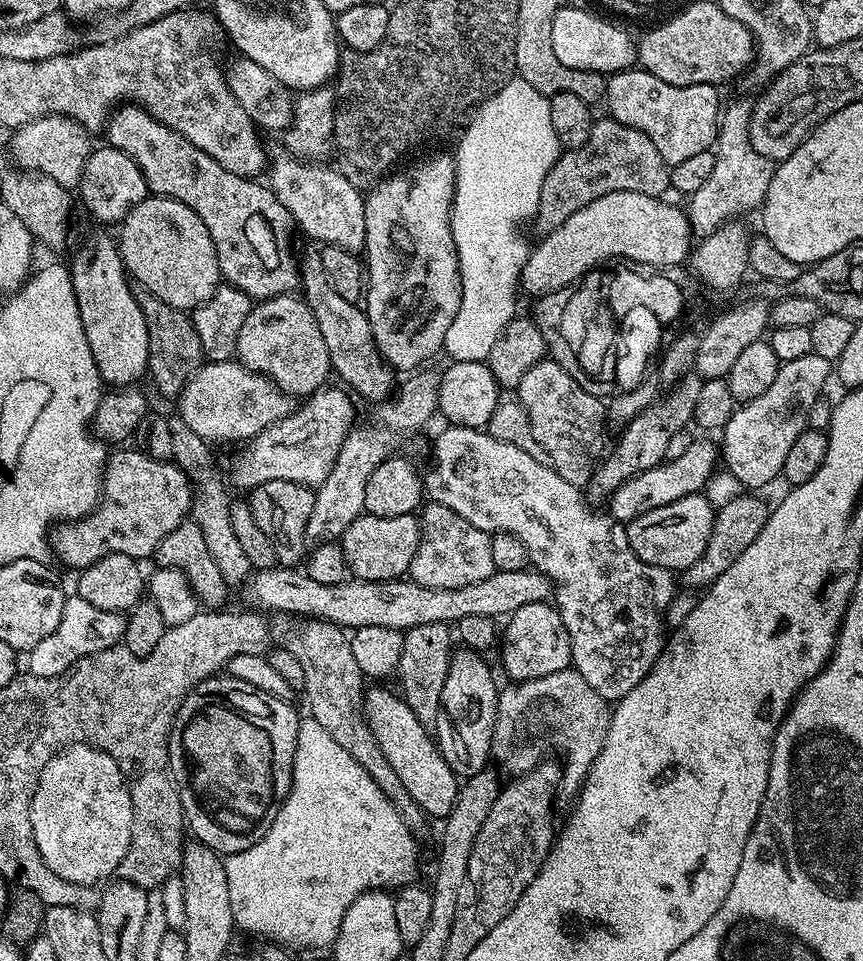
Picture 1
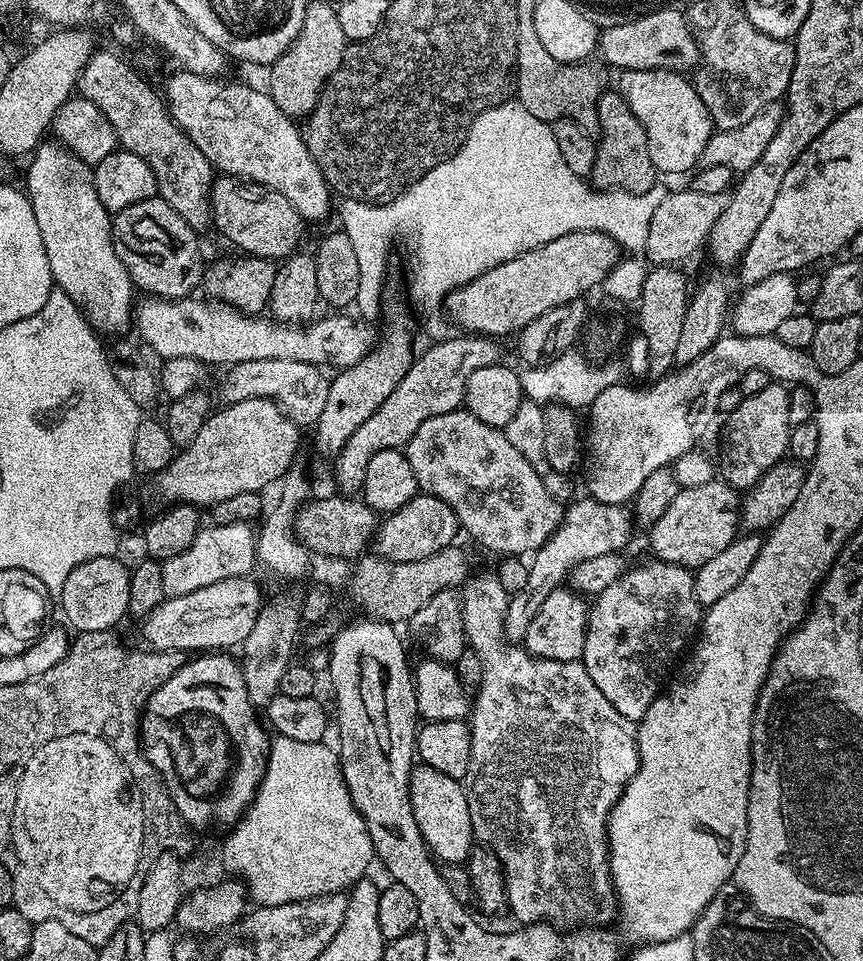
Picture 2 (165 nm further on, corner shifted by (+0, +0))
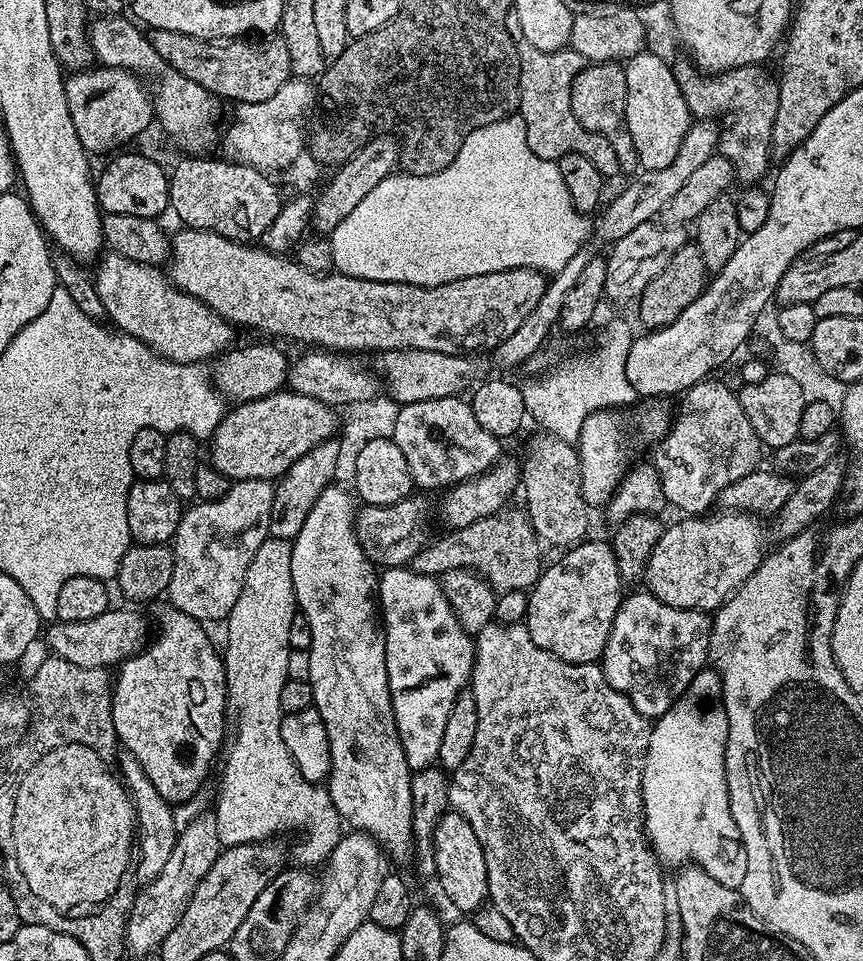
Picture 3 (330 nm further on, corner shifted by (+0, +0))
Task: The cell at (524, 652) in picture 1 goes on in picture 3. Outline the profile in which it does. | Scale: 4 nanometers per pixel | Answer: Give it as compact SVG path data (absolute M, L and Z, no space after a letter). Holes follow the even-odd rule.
M585 539L579 544L571 545L565 556L560 556L552 565L545 567L536 585L528 592L528 615L526 623L530 638L542 650L554 654L571 664L594 664L603 657L614 618L620 609L620 602L626 595L626 585L620 578L618 558L607 539Z

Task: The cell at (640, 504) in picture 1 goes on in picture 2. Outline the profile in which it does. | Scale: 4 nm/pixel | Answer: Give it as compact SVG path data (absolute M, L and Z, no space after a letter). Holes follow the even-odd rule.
M591 498L578 500L564 508L564 517L552 537L533 553L525 585L509 597L506 618L503 619L504 634L508 630L508 624L512 624L512 628L524 628L524 633L527 633L539 608L550 598L553 590L565 583L568 573L574 566L578 566L578 562L586 562L586 558L599 558L601 554L623 553L624 547L631 542L632 528L634 529L631 507L623 504L608 505Z

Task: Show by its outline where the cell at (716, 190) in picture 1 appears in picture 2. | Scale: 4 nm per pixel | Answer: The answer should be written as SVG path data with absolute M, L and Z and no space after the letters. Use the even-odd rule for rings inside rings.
M685 190L685 192L669 191L668 197L654 210L654 218L650 218L650 234L646 238L643 251L656 266L676 266L679 260L688 260L696 251L703 249L708 243L708 235L722 210L728 205L725 194L702 194Z

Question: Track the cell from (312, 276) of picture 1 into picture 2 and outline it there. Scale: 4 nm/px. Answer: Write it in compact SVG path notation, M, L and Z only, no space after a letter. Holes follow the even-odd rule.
M217 175L212 181L212 224L217 228L230 243L233 249L249 256L261 256L273 262L283 262L301 247L300 235L306 228L305 221L301 220L298 210L282 198L274 190L270 190L261 184L245 182L243 179L234 176Z

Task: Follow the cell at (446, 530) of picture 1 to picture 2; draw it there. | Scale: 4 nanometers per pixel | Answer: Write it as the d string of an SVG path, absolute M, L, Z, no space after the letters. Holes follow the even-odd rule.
M491 571L475 576L473 575L462 588L464 639L471 651L478 654L484 671L480 679L480 687L474 696L474 703L470 708L472 730L470 766L462 778L464 791L468 794L473 837L487 851L494 853L500 859L500 867L504 869L504 879L508 885L507 907L510 912L512 908L513 914L520 919L521 925L550 924L561 930L611 925L608 923L611 920L613 923L618 916L618 901L616 888L612 885L612 871L608 861L608 815L612 813L613 806L624 793L624 787L632 781L634 774L640 769L640 742L637 725L631 720L622 718L622 714L618 714L618 710L610 706L602 690L594 686L594 678L590 678L590 674L580 660L571 660L561 664L557 660L538 660L528 653L527 648L513 646L509 643L503 632L503 619L506 618L510 594L502 590L502 582L498 582L498 578Z

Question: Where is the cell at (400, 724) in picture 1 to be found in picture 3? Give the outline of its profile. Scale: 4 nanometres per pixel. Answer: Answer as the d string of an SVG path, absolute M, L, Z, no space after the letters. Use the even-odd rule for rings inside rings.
M447 811L438 822L435 831L434 862L436 863L435 879L440 880L444 896L460 912L475 913L476 909L485 907L488 900L488 875L486 874L486 854L482 854L482 842L474 834L470 822L457 812Z

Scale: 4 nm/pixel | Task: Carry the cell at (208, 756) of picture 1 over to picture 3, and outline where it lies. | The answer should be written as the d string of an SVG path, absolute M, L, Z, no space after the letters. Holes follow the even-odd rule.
M167 602L153 603L151 608L151 619L155 627L156 624L160 627L161 636L157 640L155 637L139 654L119 665L120 677L117 675L112 685L112 717L116 739L123 751L138 758L142 770L146 770L146 778L154 782L158 794L162 794L162 798L175 806L191 800L201 791L200 787L224 740L224 707L229 707L230 701L224 674L224 657L218 644L216 648L215 642L208 637L204 629L207 627Z

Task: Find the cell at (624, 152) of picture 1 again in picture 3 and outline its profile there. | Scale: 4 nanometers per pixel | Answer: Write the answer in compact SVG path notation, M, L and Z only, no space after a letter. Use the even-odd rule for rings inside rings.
M607 60L601 64L585 63L584 68L574 78L574 86L570 90L570 106L574 114L579 116L580 124L586 130L597 132L614 146L614 154L618 154L621 169L628 174L637 171L640 159L638 150L634 150L634 138L630 138L630 130L624 121L626 114L626 74L624 64Z

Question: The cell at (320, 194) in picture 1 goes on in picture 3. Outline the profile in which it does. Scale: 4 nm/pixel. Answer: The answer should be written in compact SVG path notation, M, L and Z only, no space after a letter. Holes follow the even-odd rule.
M104 14L96 19L91 21L88 29L93 57L105 68L126 68L141 78L148 75L152 79L150 95L154 116L158 124L164 127L165 134L173 136L188 154L204 154L207 153L204 152L207 148L212 148L215 144L217 147L222 136L220 129L222 104L218 97L198 86L198 82L190 82L190 78L178 74L178 70L169 68L152 45L151 39L140 33L141 25L133 22L127 15Z

